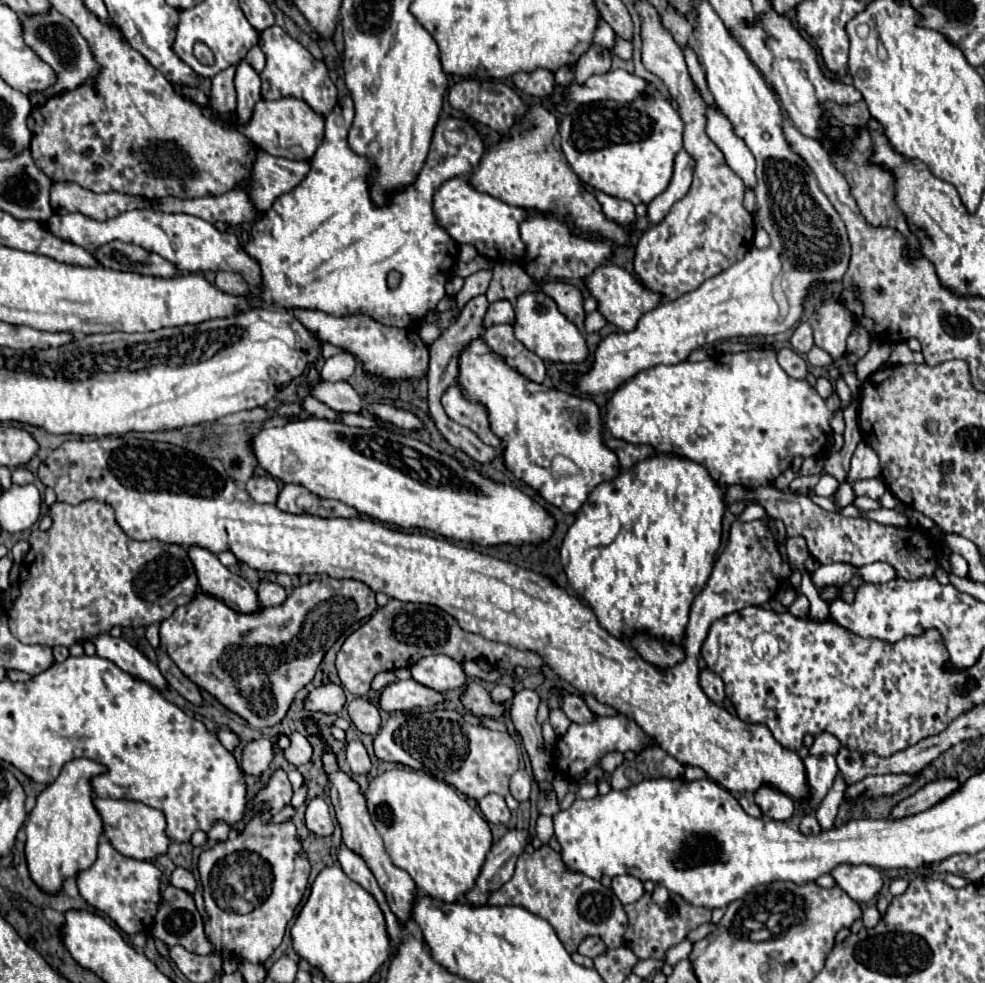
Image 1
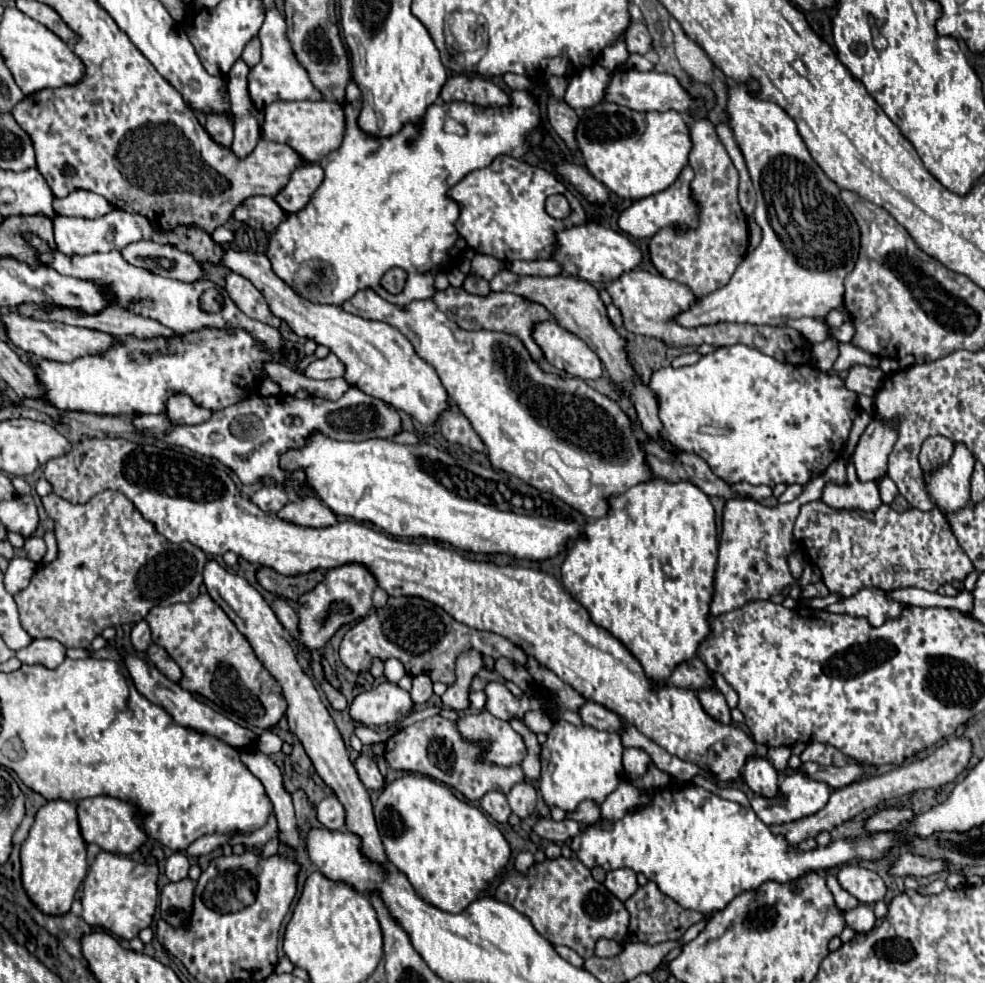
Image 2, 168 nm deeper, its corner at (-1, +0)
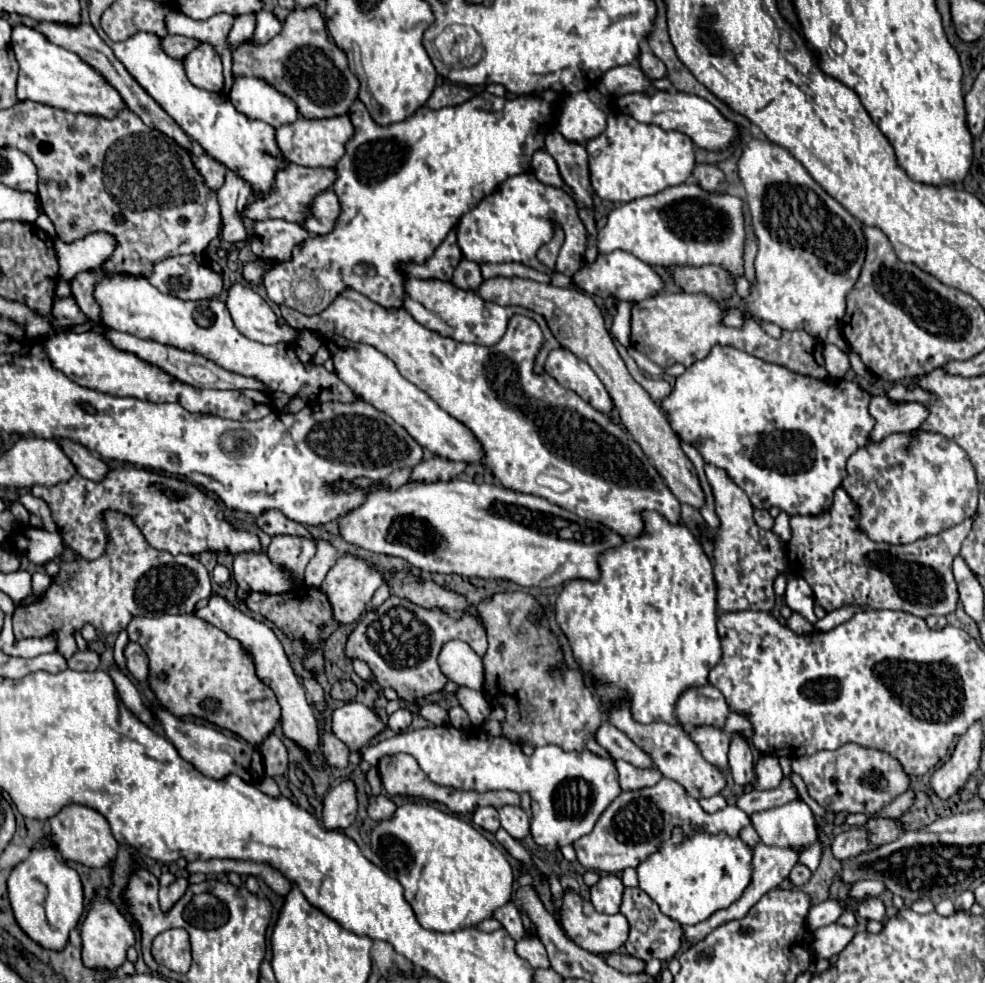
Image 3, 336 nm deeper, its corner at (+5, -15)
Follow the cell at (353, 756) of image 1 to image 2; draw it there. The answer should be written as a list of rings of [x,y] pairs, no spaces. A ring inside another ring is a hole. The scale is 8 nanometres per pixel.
[[[360,755],[356,761],[354,761],[354,767],[358,771],[358,777],[360,781],[364,783],[366,789],[380,789],[384,785],[384,777],[378,769],[378,765],[374,763],[372,757],[368,755]]]

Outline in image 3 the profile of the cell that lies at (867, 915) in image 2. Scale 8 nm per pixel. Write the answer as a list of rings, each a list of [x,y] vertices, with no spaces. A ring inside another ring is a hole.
[[[838,922],[814,930],[812,932],[812,952],[816,952],[816,960],[840,954],[856,932],[858,928],[846,928],[846,926],[840,926]]]

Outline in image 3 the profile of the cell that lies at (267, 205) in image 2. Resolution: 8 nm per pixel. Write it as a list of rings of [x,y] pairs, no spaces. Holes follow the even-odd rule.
[[[262,220],[254,222],[252,230],[252,252],[264,260],[290,260],[292,248],[308,240],[310,234],[304,232],[302,224],[288,220]]]

